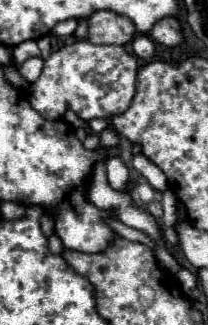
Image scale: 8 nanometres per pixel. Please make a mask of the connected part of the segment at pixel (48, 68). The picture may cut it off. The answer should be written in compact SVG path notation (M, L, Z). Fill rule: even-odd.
M76 41L54 51L46 61L42 75L30 89L30 103L32 107L46 119L60 119L64 117L66 109L72 109L80 119L110 119L120 115L128 109L136 95L136 73L138 73L138 59L130 55L122 45L94 45L90 41Z

